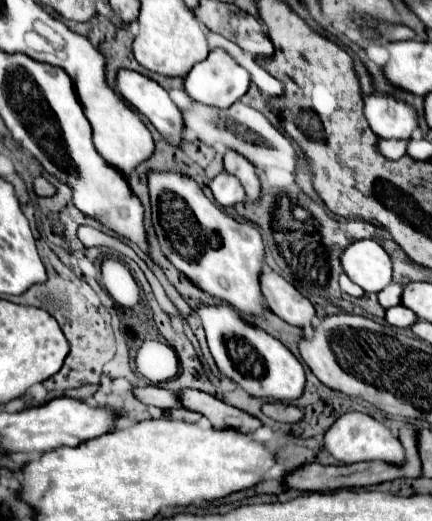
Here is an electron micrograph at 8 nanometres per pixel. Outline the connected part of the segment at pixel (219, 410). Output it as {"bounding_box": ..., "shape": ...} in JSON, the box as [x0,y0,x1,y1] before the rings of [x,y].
{"bounding_box":[178,388,262,434],"shape":[[[186,388],[186,390],[178,392],[178,400],[184,408],[204,414],[212,422],[214,428],[234,428],[234,430],[242,430],[244,434],[252,434],[262,426],[260,420],[256,420],[254,416],[250,416],[234,406],[228,406],[228,404],[220,402],[218,398],[214,398],[206,392],[200,392],[200,390]]]}

